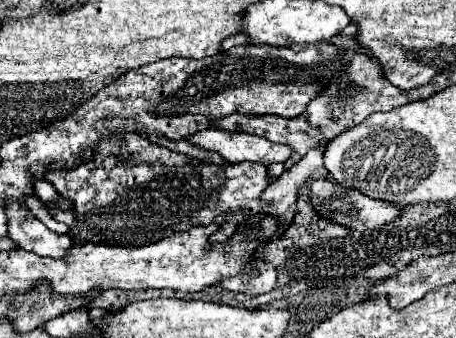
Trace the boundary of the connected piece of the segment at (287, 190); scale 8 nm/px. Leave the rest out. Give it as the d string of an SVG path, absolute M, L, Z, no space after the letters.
M322 143L318 149L312 149L302 161L298 161L298 165L294 165L290 171L284 171L280 175L280 179L276 179L274 183L270 183L264 189L262 201L268 203L266 213L270 213L278 221L282 221L280 225L292 223L292 217L296 211L298 189L312 177L314 169L322 165L322 149L324 147L326 147L326 143Z

